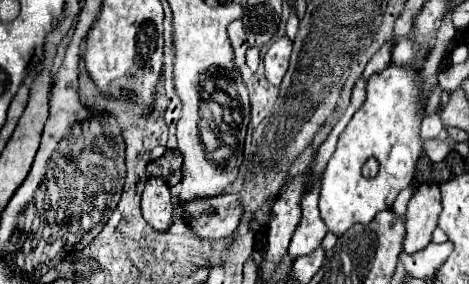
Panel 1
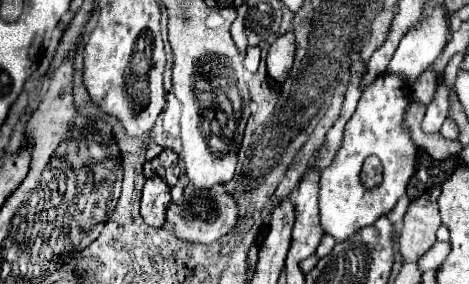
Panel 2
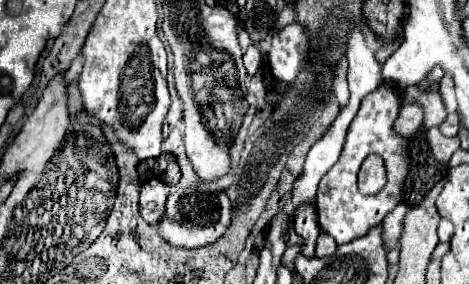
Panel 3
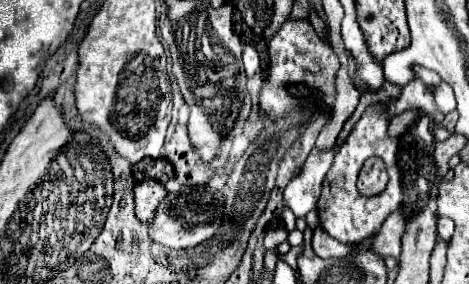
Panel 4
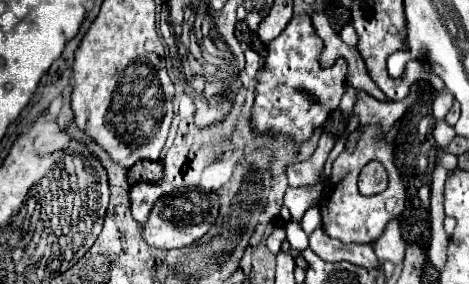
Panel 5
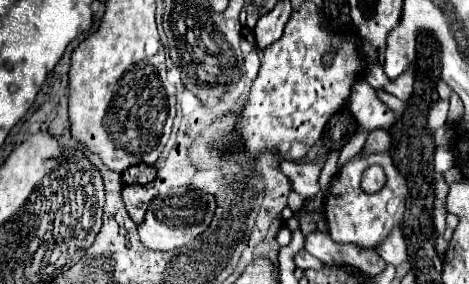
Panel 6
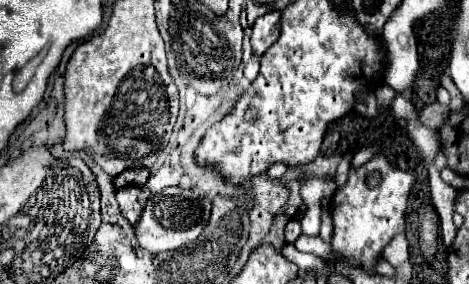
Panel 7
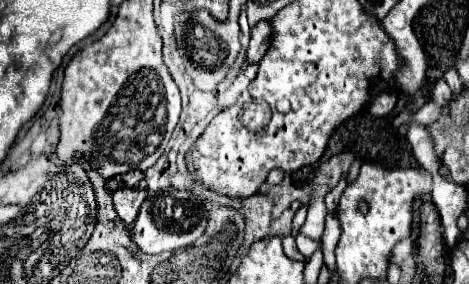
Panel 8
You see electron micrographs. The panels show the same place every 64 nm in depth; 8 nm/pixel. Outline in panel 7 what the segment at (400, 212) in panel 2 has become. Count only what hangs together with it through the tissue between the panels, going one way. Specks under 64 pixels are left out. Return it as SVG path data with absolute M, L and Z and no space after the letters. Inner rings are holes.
M404 234L400 236L394 236L392 242L384 248L384 254L382 254L384 260L388 260L392 266L400 266L402 262L408 260L408 240Z

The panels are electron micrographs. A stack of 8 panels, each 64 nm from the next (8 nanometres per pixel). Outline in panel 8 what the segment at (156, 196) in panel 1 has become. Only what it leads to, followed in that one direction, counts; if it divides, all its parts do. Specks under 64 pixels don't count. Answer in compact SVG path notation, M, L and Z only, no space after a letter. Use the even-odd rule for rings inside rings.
M120 188L112 194L116 212L120 214L120 218L126 224L132 224L138 216L138 210L142 206L142 202L146 200L146 192L138 190L138 188Z

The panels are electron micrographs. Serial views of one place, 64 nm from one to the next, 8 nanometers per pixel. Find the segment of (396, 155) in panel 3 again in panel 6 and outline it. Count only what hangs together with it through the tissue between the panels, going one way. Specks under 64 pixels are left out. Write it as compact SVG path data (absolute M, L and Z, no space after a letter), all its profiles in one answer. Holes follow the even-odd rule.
M388 152L356 154L344 166L340 166L340 170L336 172L336 176L332 178L332 184L328 188L328 200L324 200L326 224L328 224L328 232L330 232L332 240L338 244L352 242L352 244L358 244L364 248L376 248L390 234L390 230L402 222L406 196L408 196L406 178L396 170ZM372 164L380 164L384 168L386 186L376 194L364 194L360 188L360 176Z

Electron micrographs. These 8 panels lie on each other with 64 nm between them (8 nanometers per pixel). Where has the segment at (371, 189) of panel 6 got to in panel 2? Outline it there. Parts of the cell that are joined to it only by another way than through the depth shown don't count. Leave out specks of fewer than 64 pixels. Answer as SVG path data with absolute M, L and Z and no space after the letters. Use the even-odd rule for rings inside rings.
M366 158L364 168L362 168L362 182L366 186L376 186L382 180L382 168L378 158Z

